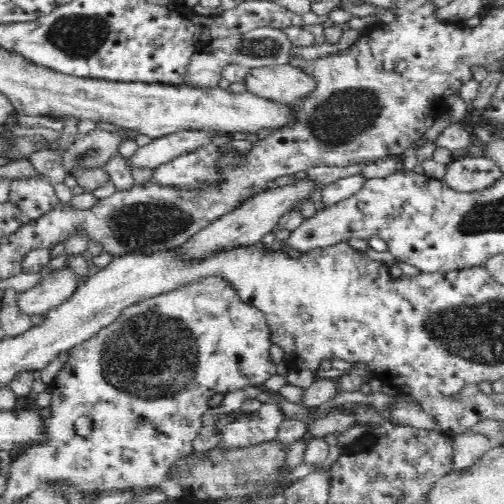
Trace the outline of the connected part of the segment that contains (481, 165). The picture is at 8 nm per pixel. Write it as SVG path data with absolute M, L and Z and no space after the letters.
M454 156L443 181L456 192L476 192L502 178L502 169L488 156Z

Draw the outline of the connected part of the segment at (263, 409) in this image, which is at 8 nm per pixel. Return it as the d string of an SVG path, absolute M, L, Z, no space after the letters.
M266 401L256 412L243 413L237 421L232 421L220 430L219 444L220 448L232 448L232 446L246 448L254 446L260 442L277 439L278 425L284 420L284 411L278 403Z

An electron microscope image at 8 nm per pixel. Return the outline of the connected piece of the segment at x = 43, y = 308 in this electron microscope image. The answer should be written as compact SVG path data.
M62 267L43 277L32 288L17 294L15 307L28 316L46 315L47 310L61 305L78 288L69 267Z

